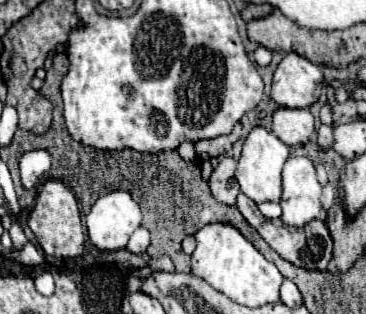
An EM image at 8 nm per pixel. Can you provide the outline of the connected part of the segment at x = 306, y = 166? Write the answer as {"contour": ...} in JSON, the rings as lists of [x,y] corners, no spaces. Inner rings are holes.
{"contour":[[[292,155],[282,171],[282,221],[292,227],[304,227],[320,215],[322,185],[316,179],[316,169],[306,157]]]}

